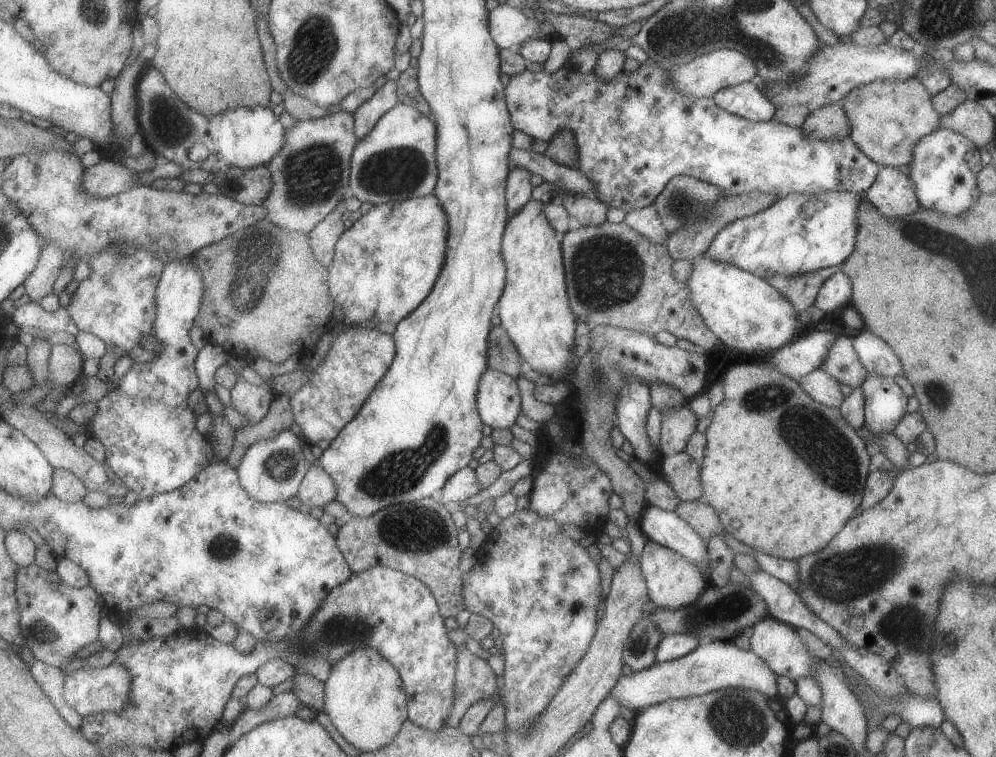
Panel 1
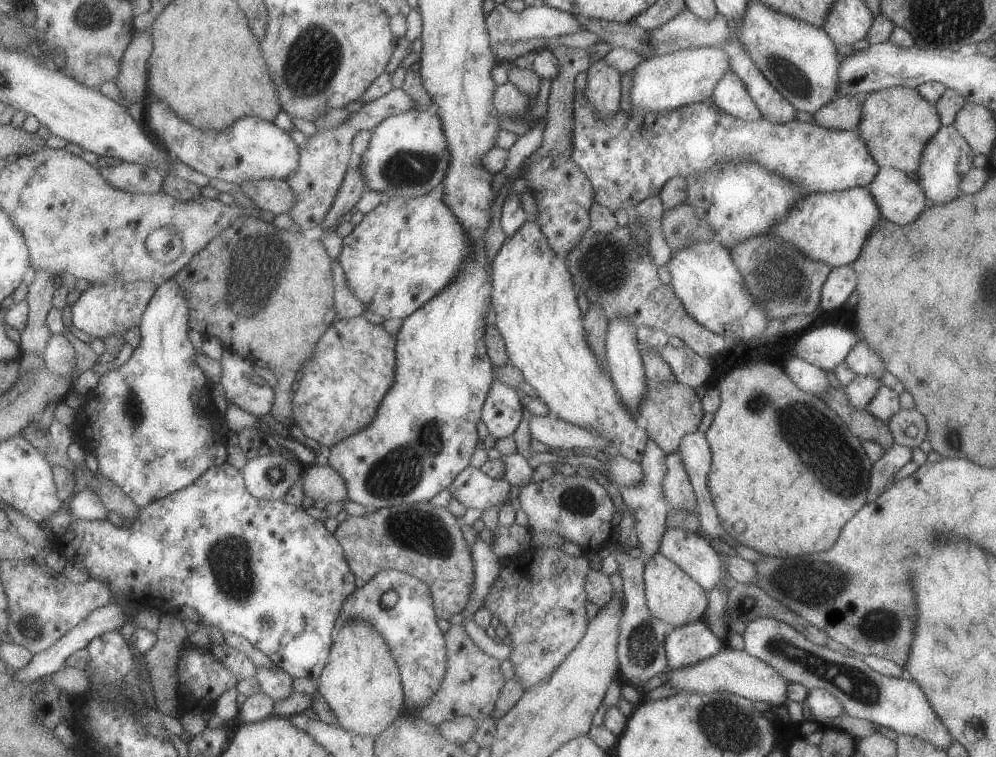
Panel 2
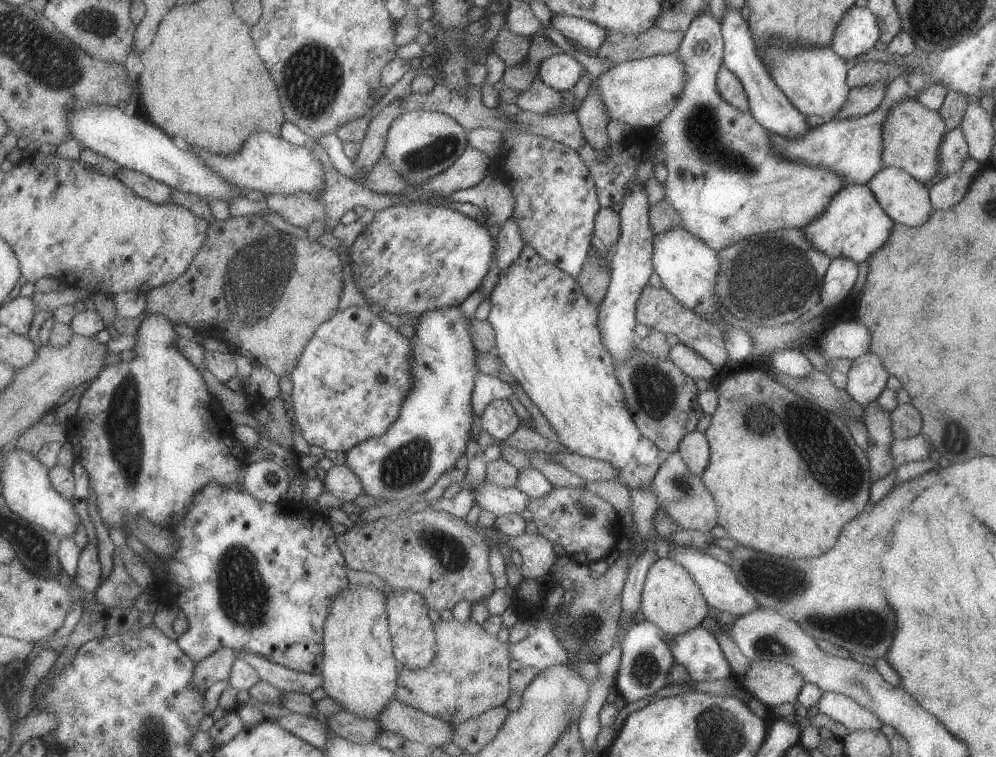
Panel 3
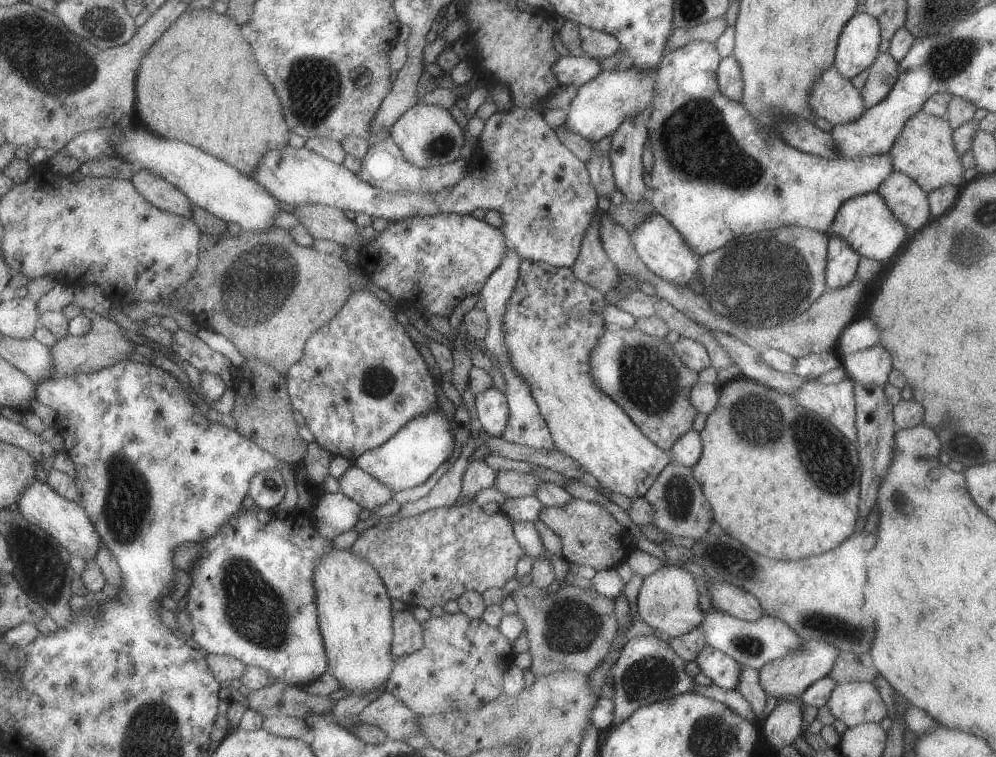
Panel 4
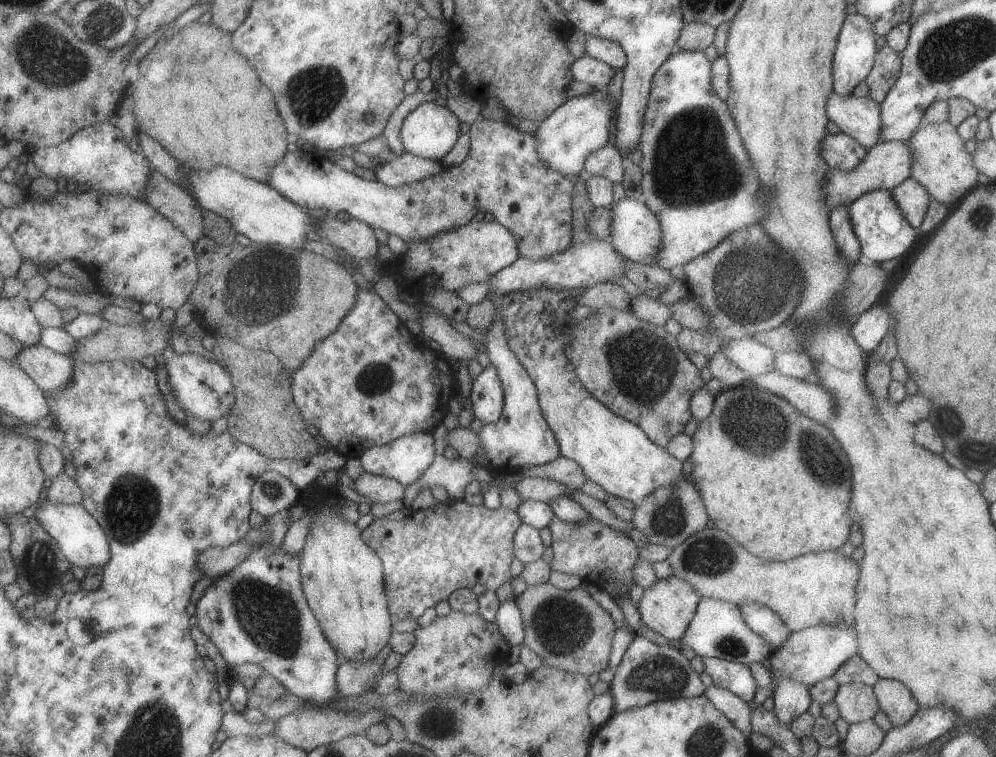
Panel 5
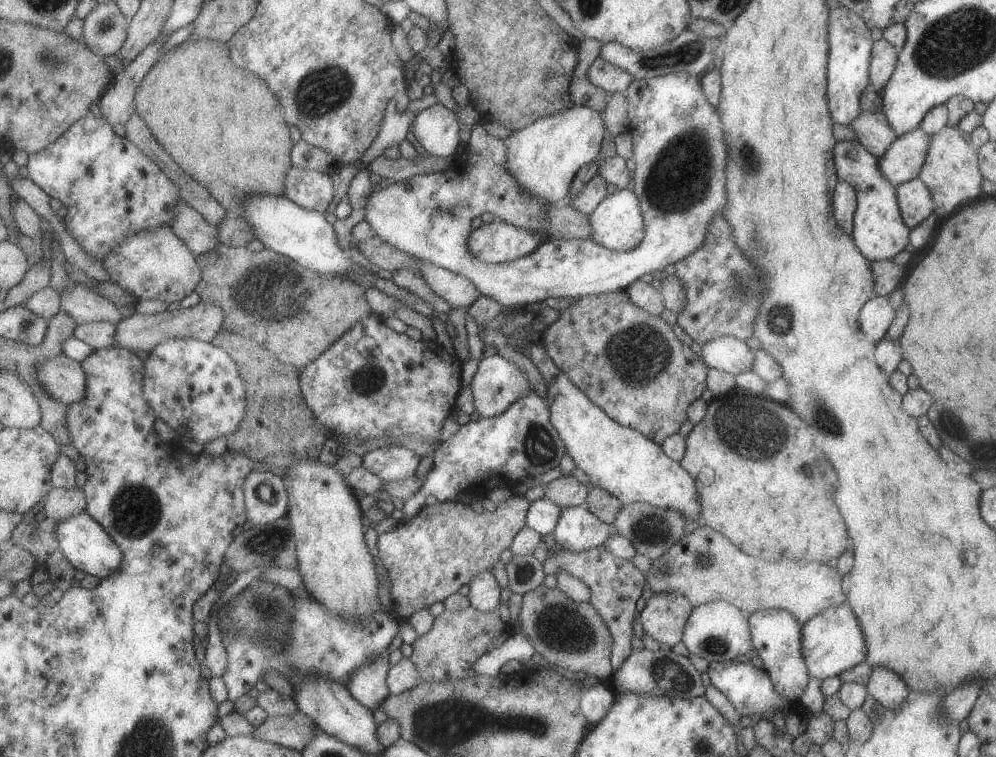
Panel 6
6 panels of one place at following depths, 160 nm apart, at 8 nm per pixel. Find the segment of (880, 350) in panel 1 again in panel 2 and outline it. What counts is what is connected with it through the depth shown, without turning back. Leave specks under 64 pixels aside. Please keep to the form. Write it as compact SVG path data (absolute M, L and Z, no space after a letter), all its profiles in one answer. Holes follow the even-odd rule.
M862 338L855 341L844 361L847 367L856 375L880 380L880 376L885 372L882 360L874 353L874 350L869 348L869 345Z

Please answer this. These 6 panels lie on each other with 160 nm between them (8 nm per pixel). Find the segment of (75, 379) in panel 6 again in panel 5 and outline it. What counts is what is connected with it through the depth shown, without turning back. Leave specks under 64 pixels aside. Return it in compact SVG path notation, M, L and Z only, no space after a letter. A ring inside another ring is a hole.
M42 343L25 347L25 350L17 356L16 364L22 370L25 370L43 391L49 392L49 394L51 392L65 392L65 388L69 388L69 384L71 384L71 380L75 376L76 362L74 359L57 353Z

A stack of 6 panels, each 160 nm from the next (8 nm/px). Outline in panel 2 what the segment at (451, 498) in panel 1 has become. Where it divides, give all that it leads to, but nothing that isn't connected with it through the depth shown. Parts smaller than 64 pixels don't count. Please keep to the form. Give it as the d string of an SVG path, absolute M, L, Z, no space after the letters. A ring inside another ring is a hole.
M468 466L448 488L458 502L466 508L477 508L477 510L487 510L491 506L497 506L508 501L509 488L511 483L505 478L503 480L494 479L482 468Z

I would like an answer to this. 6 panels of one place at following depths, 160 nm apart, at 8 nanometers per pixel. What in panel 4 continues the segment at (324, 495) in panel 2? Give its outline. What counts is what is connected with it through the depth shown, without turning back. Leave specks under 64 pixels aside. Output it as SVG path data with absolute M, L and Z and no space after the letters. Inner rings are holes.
M355 463L338 478L339 490L367 509L391 503L394 492Z

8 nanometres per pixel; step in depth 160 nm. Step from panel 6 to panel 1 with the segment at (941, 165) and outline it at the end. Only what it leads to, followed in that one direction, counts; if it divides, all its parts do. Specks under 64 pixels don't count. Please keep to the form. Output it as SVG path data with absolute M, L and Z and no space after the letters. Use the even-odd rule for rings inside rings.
M917 77L905 80L874 80L853 87L842 100L849 123L848 137L874 163L905 169L912 157L913 145L922 136L938 128L939 115L933 110L930 94Z

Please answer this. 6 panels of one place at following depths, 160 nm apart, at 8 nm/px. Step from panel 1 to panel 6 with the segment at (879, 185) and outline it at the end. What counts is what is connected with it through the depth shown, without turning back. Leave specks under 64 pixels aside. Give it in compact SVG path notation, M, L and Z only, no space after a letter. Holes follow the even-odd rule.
M913 179L894 186L897 204L903 222L909 229L915 228L931 211L932 196L921 180Z

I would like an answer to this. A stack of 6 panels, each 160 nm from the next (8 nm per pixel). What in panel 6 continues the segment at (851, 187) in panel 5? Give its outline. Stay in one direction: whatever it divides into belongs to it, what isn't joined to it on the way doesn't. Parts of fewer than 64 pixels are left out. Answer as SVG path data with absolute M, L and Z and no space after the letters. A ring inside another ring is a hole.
M919 127L895 137L885 152L878 156L877 166L889 184L897 186L918 178L929 144L929 135Z

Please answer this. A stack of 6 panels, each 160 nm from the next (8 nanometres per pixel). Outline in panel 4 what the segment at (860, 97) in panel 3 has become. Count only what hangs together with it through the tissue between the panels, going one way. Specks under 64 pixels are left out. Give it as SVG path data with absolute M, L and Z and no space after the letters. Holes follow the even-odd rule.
M878 53L878 57L868 68L868 75L863 86L858 90L864 109L871 108L885 98L889 89L895 84L898 75L898 63L886 53Z

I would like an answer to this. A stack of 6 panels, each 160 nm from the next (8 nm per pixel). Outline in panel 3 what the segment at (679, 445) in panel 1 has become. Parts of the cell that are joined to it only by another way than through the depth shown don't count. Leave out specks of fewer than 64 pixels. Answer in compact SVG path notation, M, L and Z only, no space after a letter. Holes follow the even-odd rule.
M637 346L626 362L613 361L613 364L615 364L617 380L620 381L624 391L624 401L629 408L629 412L632 413L633 420L635 420L640 432L648 437L658 450L665 450L669 453L677 451L681 438L696 430L697 421L703 414L702 408L696 401L698 391L695 382L685 376L669 358L658 359L645 351L639 350Z

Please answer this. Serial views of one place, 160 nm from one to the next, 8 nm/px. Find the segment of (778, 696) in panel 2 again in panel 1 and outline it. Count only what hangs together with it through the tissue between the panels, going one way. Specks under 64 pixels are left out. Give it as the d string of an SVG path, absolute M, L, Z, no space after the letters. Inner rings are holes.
M716 640L699 644L675 660L653 663L649 668L621 674L608 695L619 706L638 713L669 699L696 697L724 688L751 689L770 700L777 692L776 675L753 651L743 651L735 647L732 641Z

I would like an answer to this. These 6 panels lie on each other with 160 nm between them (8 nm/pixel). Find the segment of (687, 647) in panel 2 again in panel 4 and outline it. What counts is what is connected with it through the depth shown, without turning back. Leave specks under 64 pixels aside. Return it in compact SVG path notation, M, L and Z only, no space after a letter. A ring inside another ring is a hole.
M704 645L695 656L694 661L699 668L699 672L708 676L713 685L722 689L736 688L740 666L730 656L709 645Z

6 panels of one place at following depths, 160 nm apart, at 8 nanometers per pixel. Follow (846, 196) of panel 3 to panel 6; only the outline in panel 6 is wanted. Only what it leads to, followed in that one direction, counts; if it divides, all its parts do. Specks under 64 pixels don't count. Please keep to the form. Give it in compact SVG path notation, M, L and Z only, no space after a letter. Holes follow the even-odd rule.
M855 139L838 141L833 145L833 162L837 179L845 181L856 194L856 209L852 218L852 238L859 252L868 261L890 260L897 252L909 248L908 234L910 229L903 222L892 184L881 174L880 168L877 166L877 159Z

